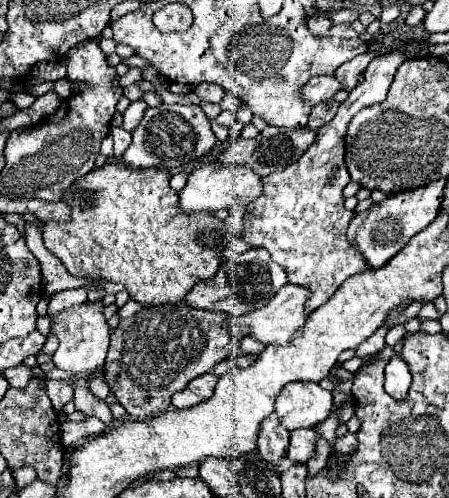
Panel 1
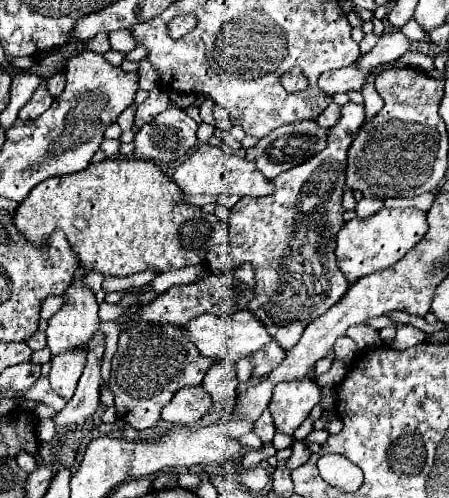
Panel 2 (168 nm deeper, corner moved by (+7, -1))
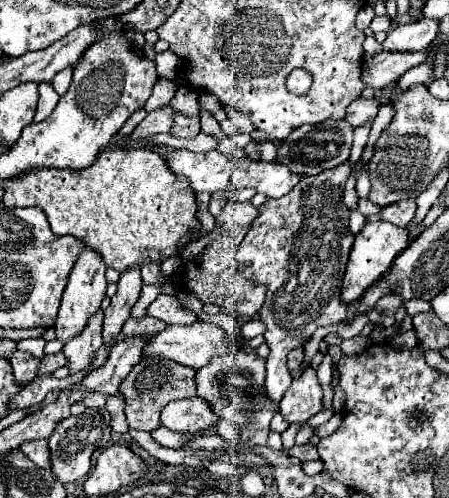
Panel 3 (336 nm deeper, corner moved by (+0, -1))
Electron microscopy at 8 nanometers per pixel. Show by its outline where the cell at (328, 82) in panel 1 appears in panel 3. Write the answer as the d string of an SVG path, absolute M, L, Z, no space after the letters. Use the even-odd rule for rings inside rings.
M381 51L369 61L361 71L361 81L365 87L371 87L375 91L389 87L395 79L399 79L405 71L425 61L423 53L387 53Z

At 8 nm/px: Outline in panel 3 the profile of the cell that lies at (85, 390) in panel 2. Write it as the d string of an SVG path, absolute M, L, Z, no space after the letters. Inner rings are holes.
M133 267L131 271L123 271L117 283L117 293L111 299L111 305L103 311L103 345L111 347L113 339L121 333L123 323L131 317L131 307L139 299L141 293L141 269Z

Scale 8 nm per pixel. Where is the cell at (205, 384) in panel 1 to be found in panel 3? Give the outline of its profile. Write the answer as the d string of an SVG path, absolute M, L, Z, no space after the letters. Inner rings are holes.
M199 397L171 401L161 411L161 425L179 433L205 431L215 423L217 423L217 415L211 411L211 405Z

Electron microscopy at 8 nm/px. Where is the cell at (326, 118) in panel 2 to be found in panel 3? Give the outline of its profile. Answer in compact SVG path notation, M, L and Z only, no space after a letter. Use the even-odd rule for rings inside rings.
M355 99L353 103L347 105L345 121L351 123L353 127L363 125L365 121L373 121L377 115L377 107L379 107L377 99Z

